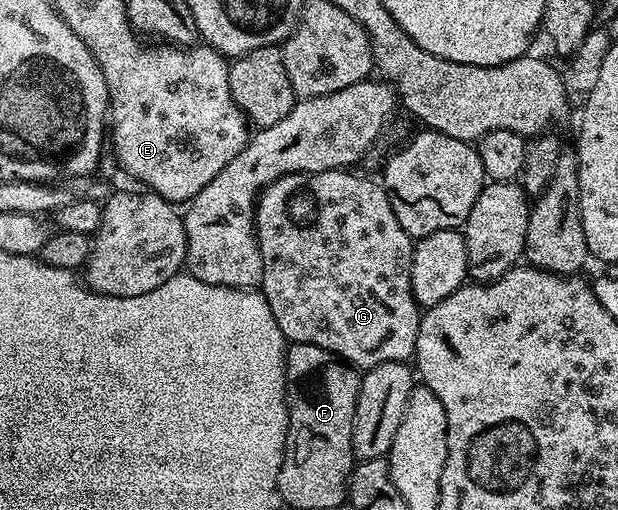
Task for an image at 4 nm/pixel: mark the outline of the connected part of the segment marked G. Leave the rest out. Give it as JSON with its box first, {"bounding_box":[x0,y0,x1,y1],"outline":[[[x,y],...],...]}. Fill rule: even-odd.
{"bounding_box":[256,169,422,371],"outline":[[[331,169],[317,173],[288,173],[270,183],[260,195],[256,203],[256,238],[262,255],[264,280],[262,292],[266,303],[270,303],[270,311],[274,311],[274,319],[278,319],[278,327],[282,327],[285,342],[298,345],[313,345],[330,351],[342,361],[360,371],[373,369],[378,363],[413,360],[418,339],[418,327],[422,316],[422,306],[414,299],[412,290],[412,250],[414,239],[398,223],[398,215],[394,215],[394,207],[388,198],[388,192],[379,180],[371,181],[368,177],[359,177],[348,169]]]}

